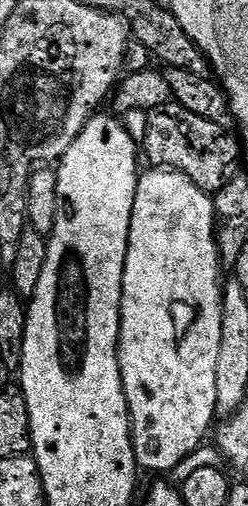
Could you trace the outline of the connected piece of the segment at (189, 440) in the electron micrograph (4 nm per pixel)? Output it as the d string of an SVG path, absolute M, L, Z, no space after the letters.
M156 170L139 177L136 182L136 198L132 221L128 254L124 267L124 286L120 303L120 373L124 383L124 393L128 399L128 415L132 418L132 445L136 451L136 462L148 472L171 473L183 459L205 443L204 435L213 427L212 419L217 419L216 399L218 398L218 358L222 346L223 300L222 265L220 252L216 249L216 206L209 193L199 189L182 171Z

